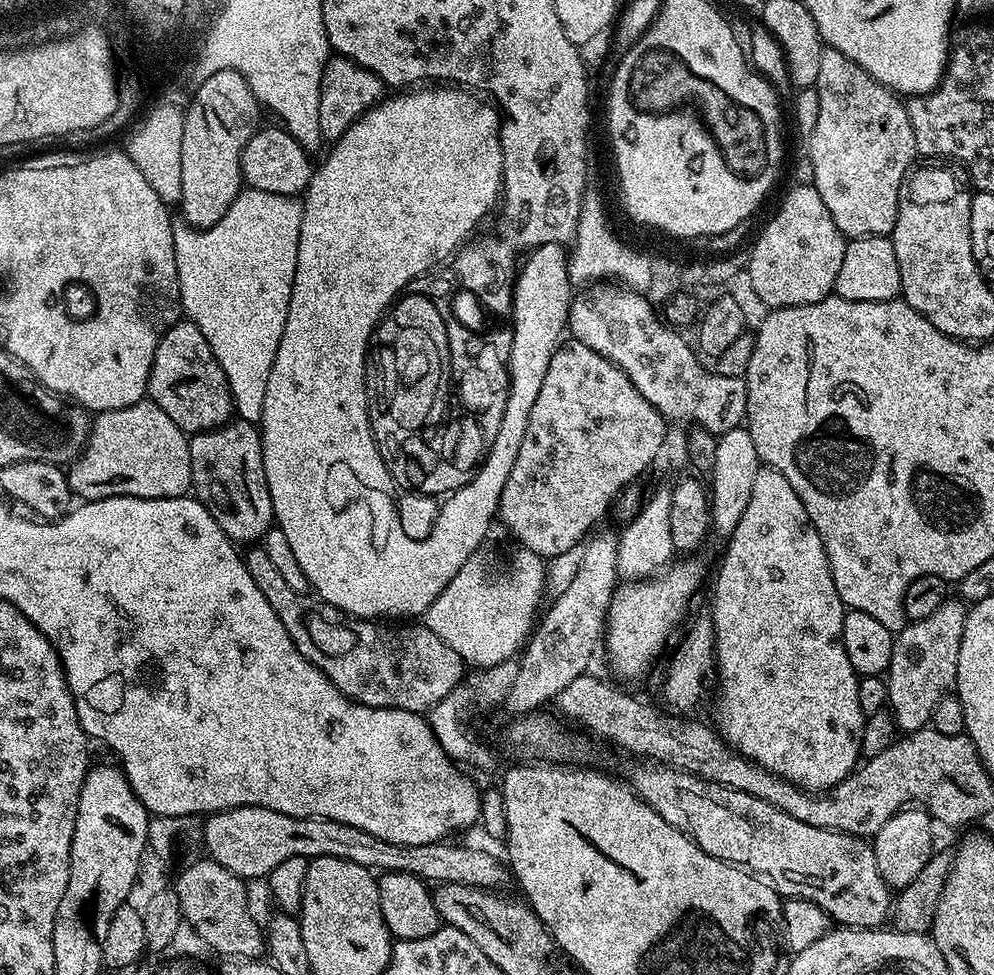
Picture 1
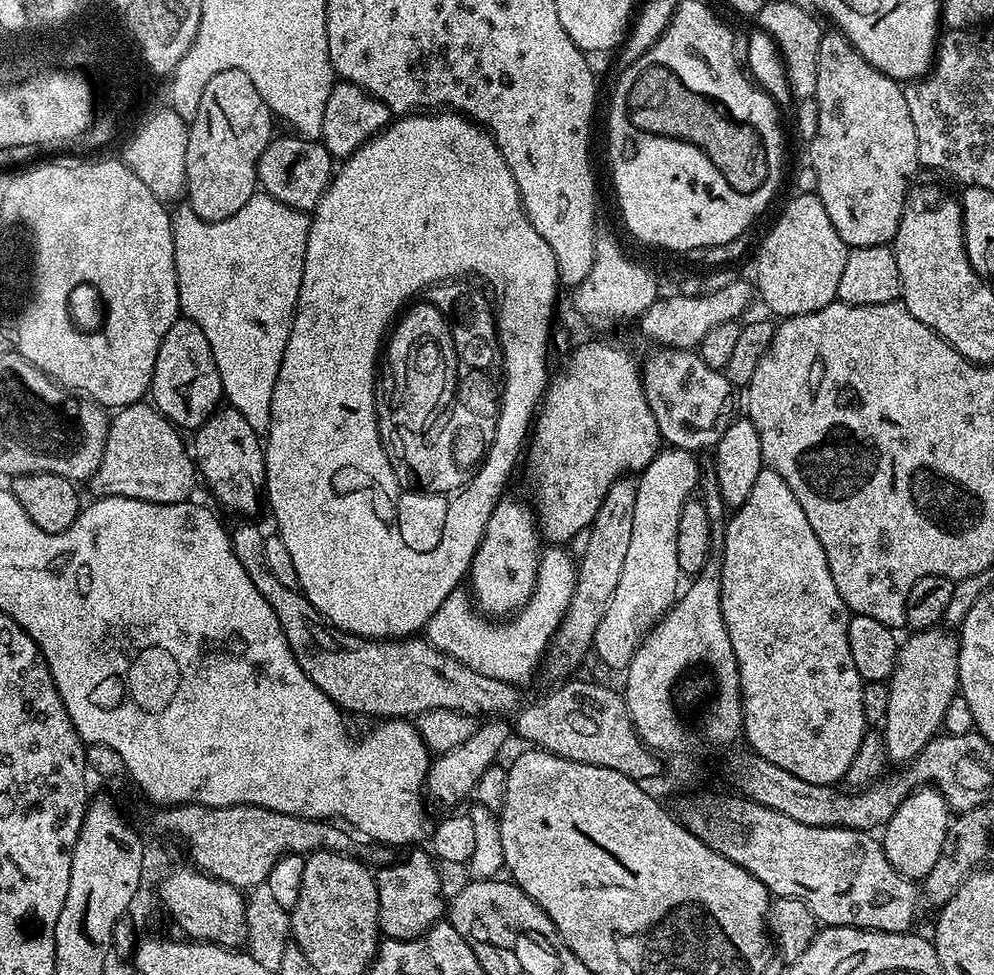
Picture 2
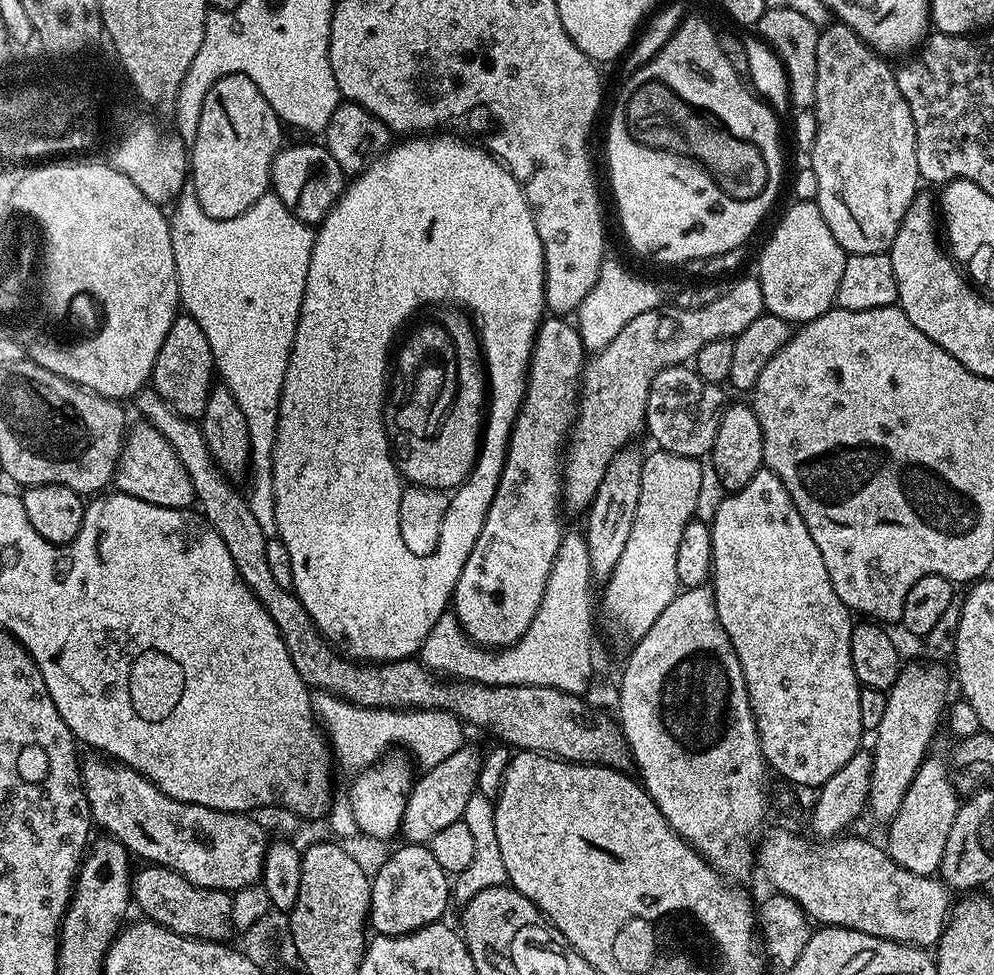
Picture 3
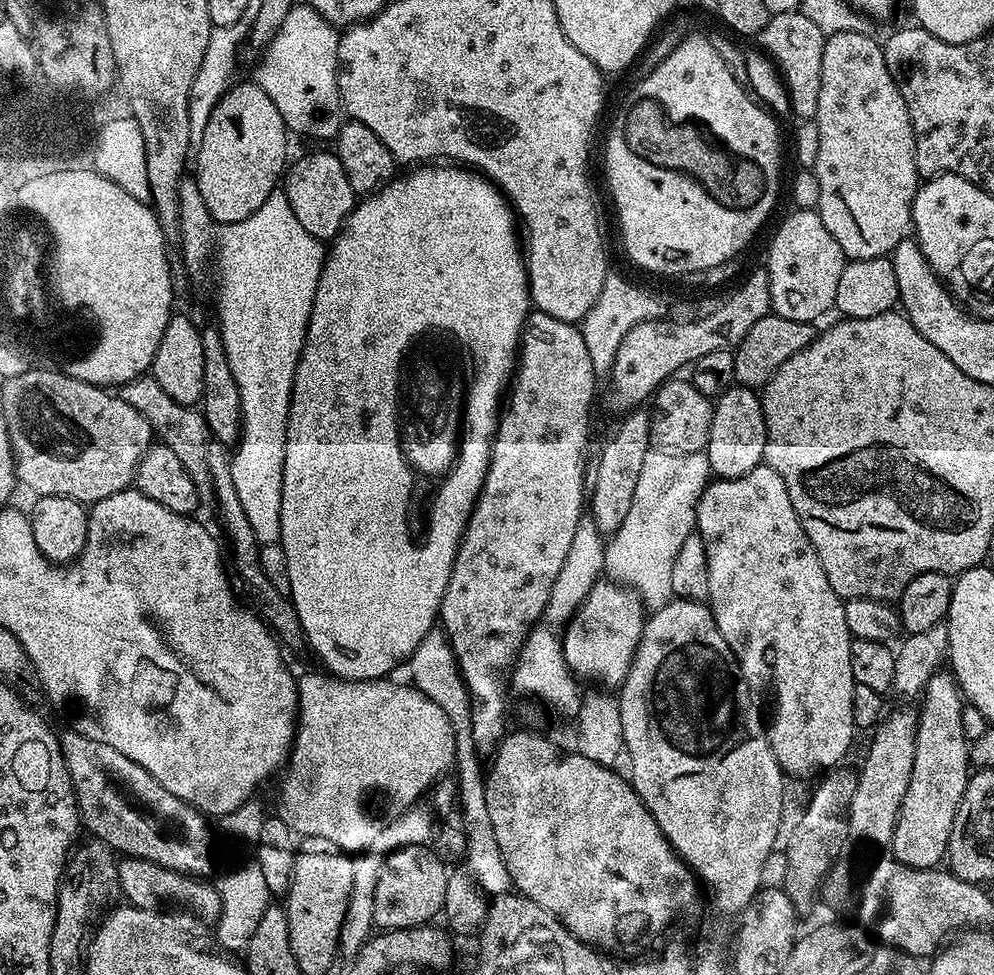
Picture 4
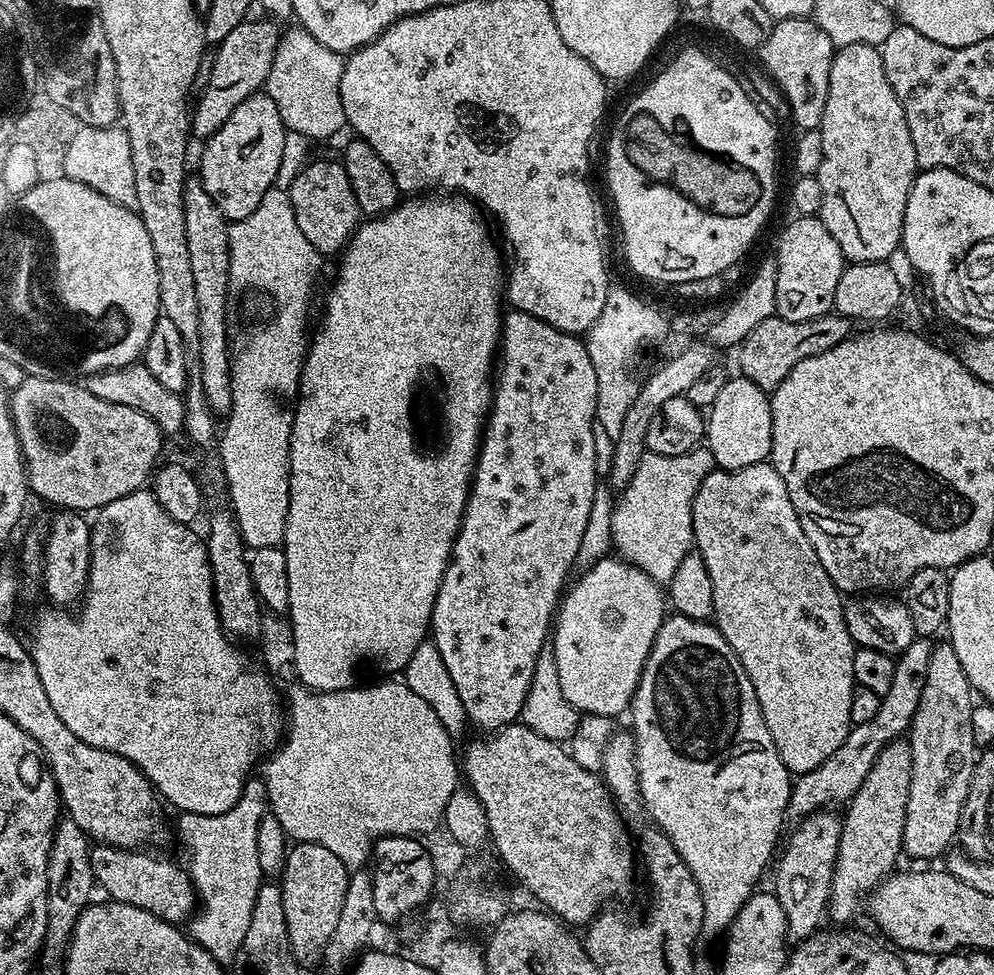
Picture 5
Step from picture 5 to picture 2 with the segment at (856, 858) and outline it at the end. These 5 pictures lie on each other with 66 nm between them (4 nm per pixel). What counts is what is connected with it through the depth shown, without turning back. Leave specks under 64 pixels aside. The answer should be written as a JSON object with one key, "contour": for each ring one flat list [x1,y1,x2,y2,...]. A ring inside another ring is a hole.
{"contour":[[944,626,927,628,924,632,913,631,908,641,896,649,896,665,887,681,890,690,890,706,886,706,886,718,882,725,884,745,889,761,907,762,913,759,941,731,946,706,950,698,958,695,960,686,960,641,955,631]]}

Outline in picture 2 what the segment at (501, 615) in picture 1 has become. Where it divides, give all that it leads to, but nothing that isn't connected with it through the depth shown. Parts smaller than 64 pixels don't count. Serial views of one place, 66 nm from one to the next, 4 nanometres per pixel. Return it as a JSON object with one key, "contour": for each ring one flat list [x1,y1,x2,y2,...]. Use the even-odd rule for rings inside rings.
{"contour":[[552,546,543,553,532,597,507,622,493,622,485,618,474,607,471,595,457,590,448,595,438,610,434,610,428,620,426,639,438,651,470,666,470,670,478,674,486,674,486,678,509,682,530,679,532,671,543,661,548,641,568,615,570,598,574,594,578,564,574,556,564,551,568,550]]}

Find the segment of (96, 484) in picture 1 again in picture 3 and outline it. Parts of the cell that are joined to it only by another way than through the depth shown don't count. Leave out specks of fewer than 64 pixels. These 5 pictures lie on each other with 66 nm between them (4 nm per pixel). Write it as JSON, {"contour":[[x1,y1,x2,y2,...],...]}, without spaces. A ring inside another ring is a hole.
{"contour":[[146,422,139,423,133,423,124,437,124,448,116,464,115,491,142,498,142,502,150,502,154,506,191,509,196,495,182,458,178,458,174,446,170,446,170,442,166,442,158,430]]}

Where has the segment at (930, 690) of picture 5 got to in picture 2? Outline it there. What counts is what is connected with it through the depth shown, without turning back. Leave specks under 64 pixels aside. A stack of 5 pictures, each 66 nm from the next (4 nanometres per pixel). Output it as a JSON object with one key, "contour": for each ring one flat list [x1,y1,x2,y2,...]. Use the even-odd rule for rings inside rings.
{"contour":[[925,786,910,793,882,828,884,853,890,866,907,880,923,881,924,876,930,874,934,862,940,860,942,842,946,842,949,823,950,809,939,792]]}

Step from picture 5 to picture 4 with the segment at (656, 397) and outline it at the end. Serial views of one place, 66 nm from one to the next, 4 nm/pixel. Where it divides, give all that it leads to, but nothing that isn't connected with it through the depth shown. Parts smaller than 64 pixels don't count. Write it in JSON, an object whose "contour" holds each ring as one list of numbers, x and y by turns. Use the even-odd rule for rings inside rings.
{"contour":[[644,406,633,408,625,416,628,417,621,422,620,429,605,442,600,452,600,465,596,468,596,481,590,484,590,518,605,534,615,533,622,522,626,522,630,502,634,502,642,462,646,462,646,454,650,451,648,431,652,418,649,409]]}

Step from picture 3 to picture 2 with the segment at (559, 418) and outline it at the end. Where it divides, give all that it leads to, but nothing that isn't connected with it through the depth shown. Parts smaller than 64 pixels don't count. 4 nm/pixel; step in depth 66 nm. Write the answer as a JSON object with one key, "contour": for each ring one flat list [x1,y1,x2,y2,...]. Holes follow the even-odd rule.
{"contour":[[520,500,498,502,484,537,472,559,470,595,475,607,488,618,508,618,532,597,542,559,542,537,531,507]]}

